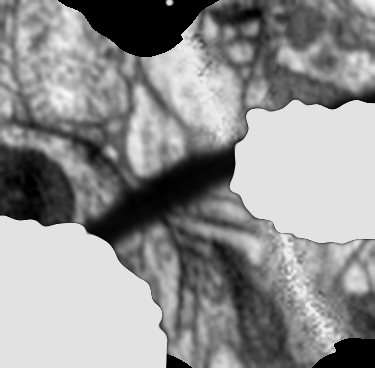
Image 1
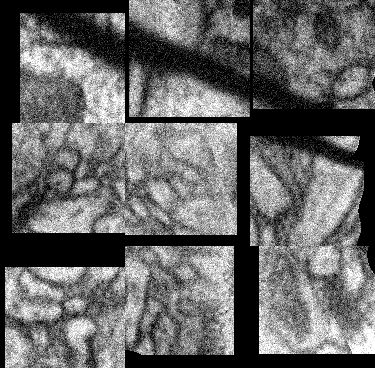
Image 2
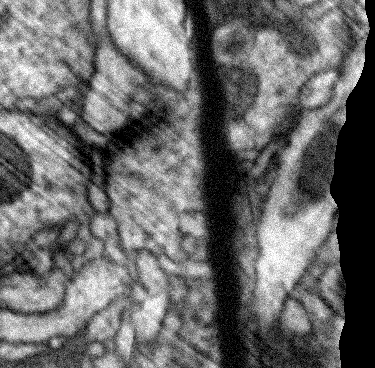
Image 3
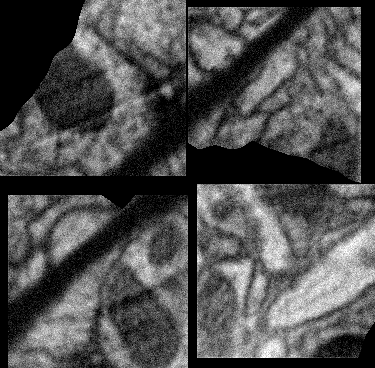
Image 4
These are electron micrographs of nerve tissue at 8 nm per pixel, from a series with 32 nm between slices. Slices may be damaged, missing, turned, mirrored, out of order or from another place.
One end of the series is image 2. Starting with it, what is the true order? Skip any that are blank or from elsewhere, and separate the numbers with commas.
2, 4, 1, 3

